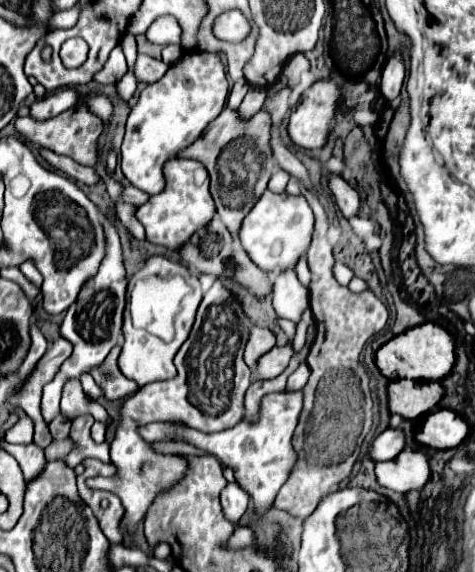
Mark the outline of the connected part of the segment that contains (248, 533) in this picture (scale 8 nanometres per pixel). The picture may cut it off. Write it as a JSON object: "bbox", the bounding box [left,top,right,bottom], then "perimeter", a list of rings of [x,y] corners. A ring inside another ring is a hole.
{"bbox":[226,526,254,549],"perimeter":[[[237,526],[226,545],[232,549],[240,549],[243,546],[252,545],[253,540],[254,535],[249,527]]]}

